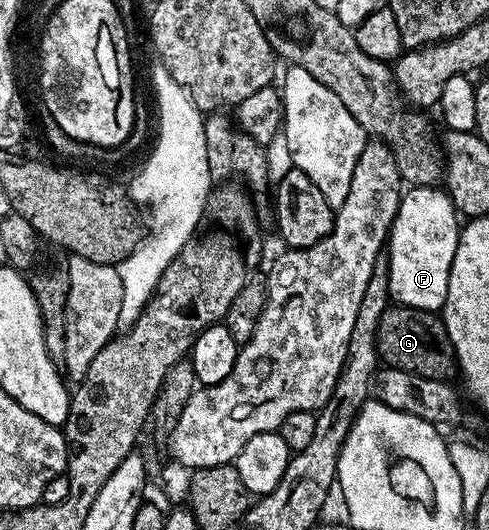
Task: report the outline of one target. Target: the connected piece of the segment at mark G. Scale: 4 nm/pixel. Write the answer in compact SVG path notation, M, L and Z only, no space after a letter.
M389 304L382 320L378 320L376 353L385 367L401 369L418 377L436 381L451 379L457 373L456 349L446 332L446 324L439 313L419 310L413 306Z

